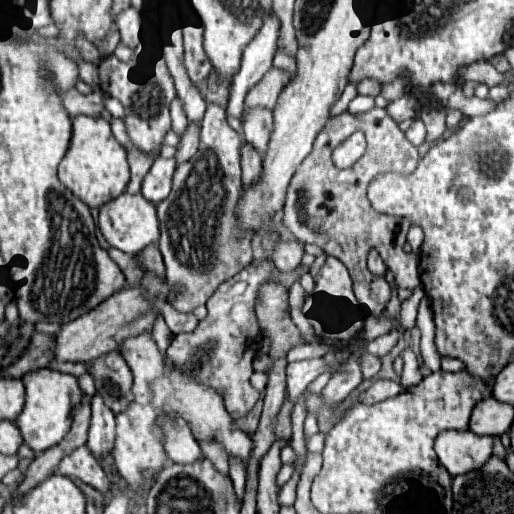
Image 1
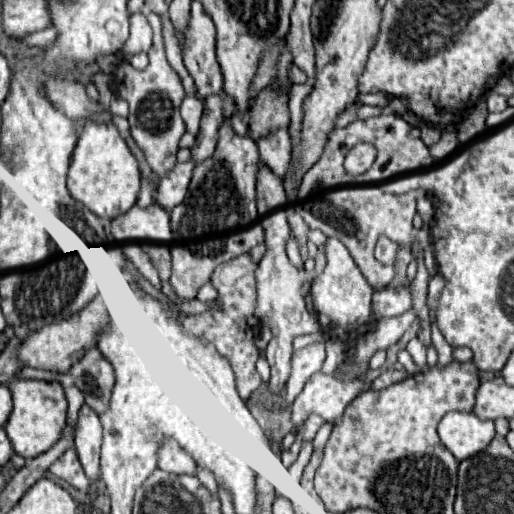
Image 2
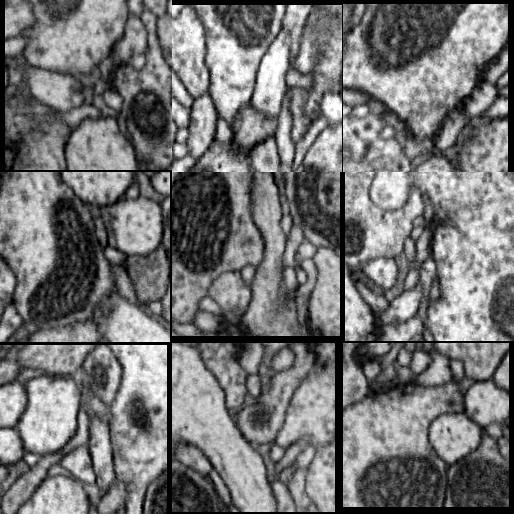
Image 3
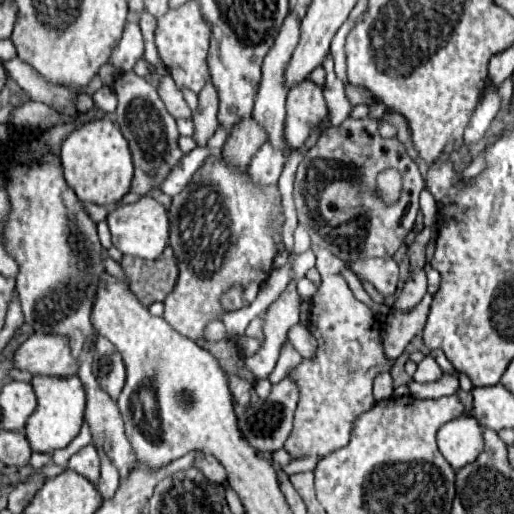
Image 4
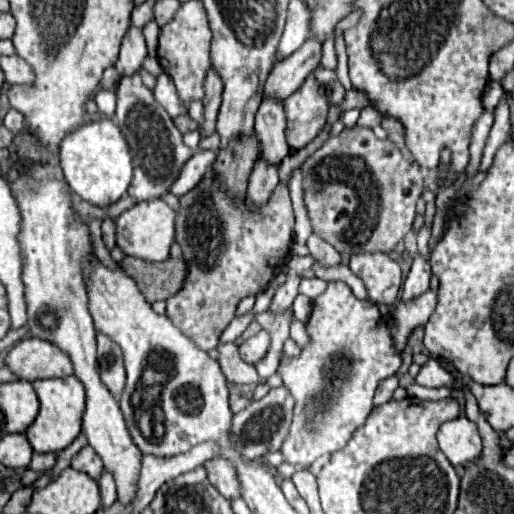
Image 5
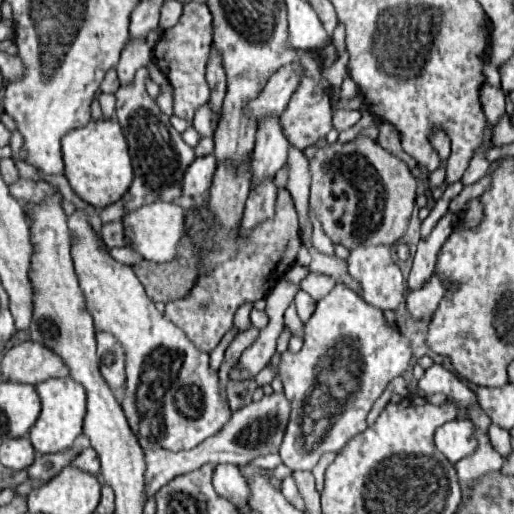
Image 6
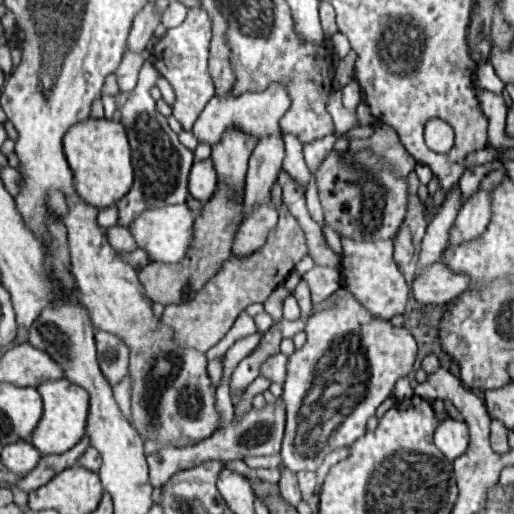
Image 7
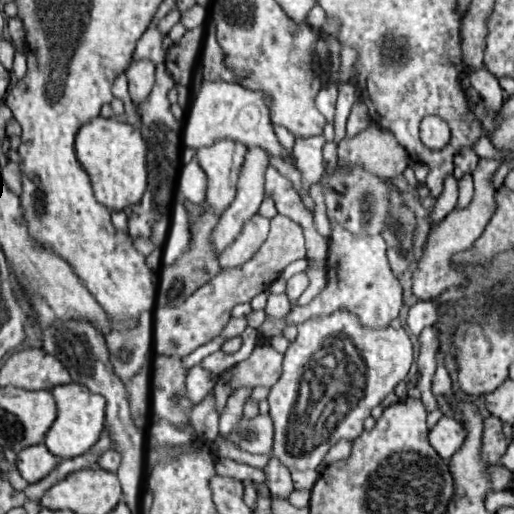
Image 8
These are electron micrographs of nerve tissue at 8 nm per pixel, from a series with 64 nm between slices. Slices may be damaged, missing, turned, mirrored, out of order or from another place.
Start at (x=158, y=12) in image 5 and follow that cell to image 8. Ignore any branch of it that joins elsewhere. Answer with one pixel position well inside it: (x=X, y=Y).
(x=195, y=17)

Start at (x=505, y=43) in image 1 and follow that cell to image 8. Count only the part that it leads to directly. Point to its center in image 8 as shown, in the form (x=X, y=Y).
(x=411, y=66)

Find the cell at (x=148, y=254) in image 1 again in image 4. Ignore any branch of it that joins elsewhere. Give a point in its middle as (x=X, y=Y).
(x=151, y=281)

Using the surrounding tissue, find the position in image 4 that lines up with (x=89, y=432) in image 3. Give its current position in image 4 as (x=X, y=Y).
(x=94, y=431)

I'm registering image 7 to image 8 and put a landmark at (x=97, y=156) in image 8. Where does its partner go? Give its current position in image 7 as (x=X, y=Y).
(x=87, y=155)

